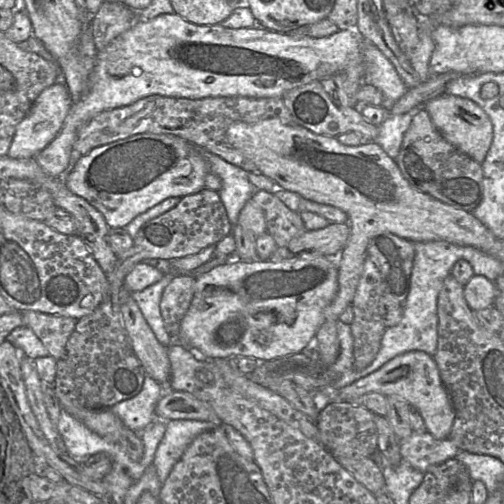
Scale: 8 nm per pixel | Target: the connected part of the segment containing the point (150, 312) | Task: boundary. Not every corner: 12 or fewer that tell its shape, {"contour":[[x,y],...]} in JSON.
{"contour":[[168,273],[147,288],[131,293],[157,340],[174,343],[160,312],[165,287],[177,274]]}

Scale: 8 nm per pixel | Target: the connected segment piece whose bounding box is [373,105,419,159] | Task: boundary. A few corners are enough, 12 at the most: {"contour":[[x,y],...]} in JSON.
{"contour":[[413,112],[388,115],[377,143],[392,159],[399,155]]}

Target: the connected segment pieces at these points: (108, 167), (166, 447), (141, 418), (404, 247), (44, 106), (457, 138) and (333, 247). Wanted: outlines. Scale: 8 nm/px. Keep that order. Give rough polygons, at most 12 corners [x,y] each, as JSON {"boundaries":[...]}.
{"boundaries":[[[143,133],[96,147],[66,187],[124,228],[210,173],[199,149]],[[166,421],[152,461],[163,483],[188,445],[222,422]],[[146,374],[140,392],[110,407],[141,432],[167,388]],[[384,232],[367,256],[384,294],[402,304],[410,289],[414,244]],[[44,89],[18,123],[7,156],[33,158],[58,135],[72,100]],[[442,94],[425,103],[434,126],[482,164],[493,125],[469,99]],[[348,223],[305,230],[267,261],[338,256]]]}

